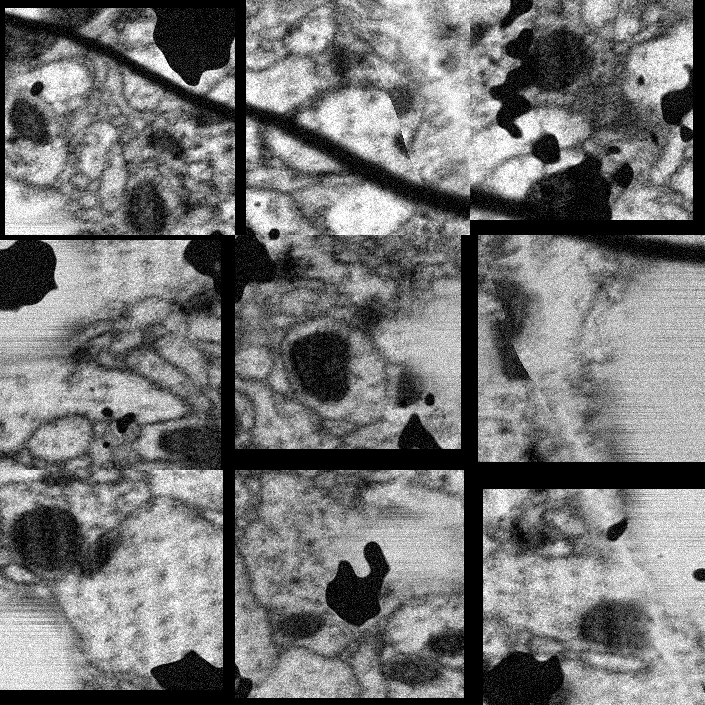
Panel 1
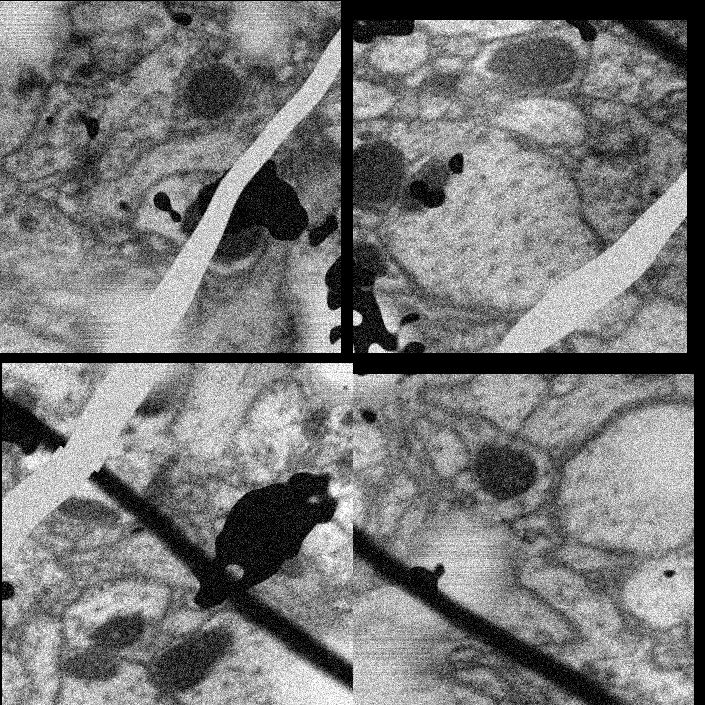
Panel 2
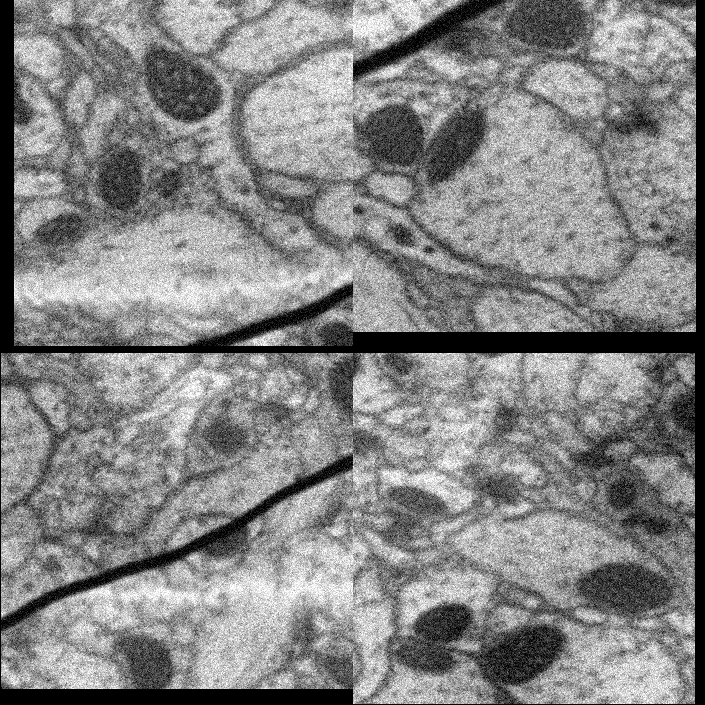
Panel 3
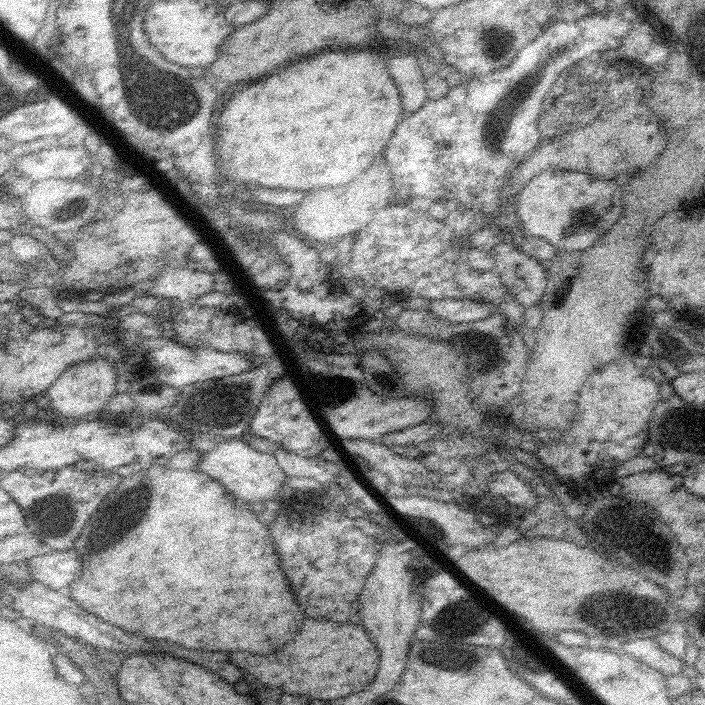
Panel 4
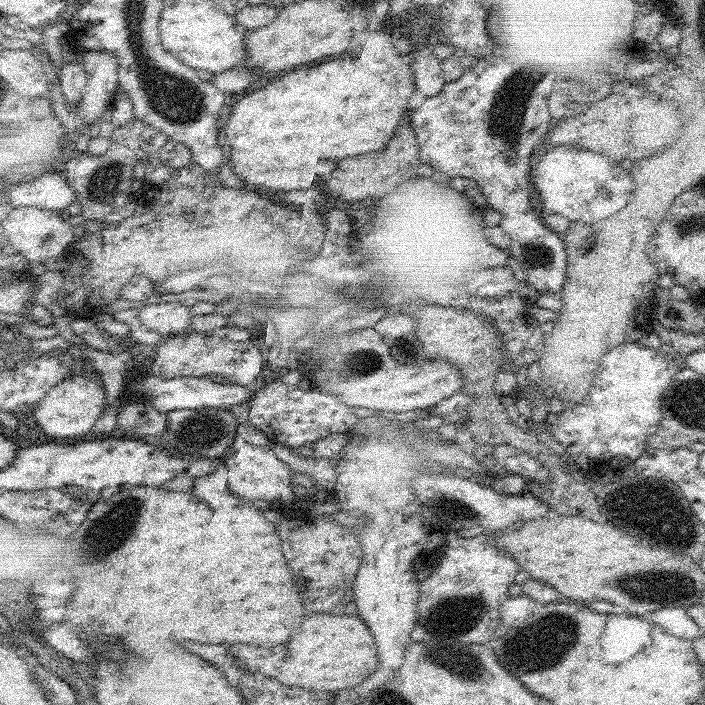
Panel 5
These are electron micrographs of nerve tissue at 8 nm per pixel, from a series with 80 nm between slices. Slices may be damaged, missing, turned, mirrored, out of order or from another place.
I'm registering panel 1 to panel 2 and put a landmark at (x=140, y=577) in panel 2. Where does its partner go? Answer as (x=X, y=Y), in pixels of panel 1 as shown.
(x=490, y=617)

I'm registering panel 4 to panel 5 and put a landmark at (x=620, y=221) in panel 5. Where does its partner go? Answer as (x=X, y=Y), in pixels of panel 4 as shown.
(x=607, y=242)

